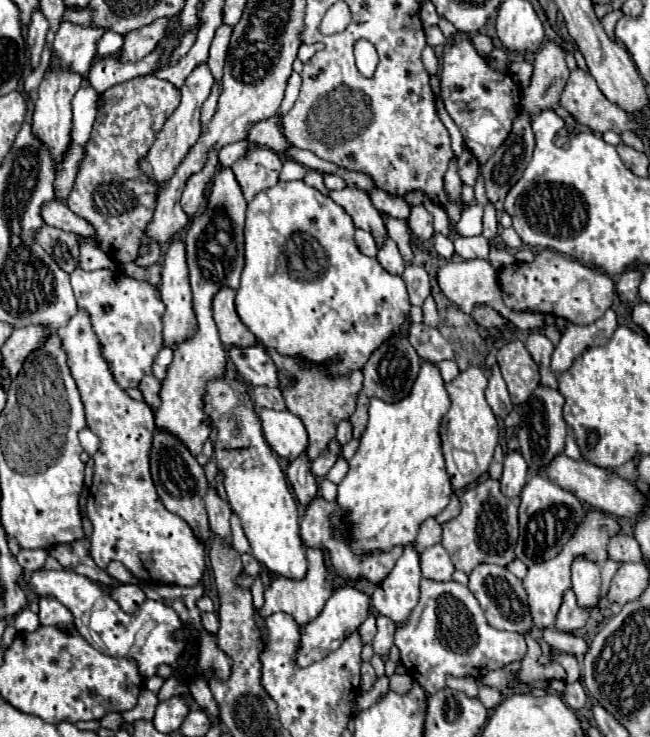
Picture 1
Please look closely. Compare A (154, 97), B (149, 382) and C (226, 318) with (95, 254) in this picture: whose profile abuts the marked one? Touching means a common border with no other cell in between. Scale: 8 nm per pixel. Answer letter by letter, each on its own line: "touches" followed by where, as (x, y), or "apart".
A: touches (101, 250)
B: apart
C: apart

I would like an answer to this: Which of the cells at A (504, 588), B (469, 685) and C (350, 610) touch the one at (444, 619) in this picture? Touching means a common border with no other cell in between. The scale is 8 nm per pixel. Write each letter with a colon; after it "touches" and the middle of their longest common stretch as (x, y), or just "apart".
A: touches (485, 615)
B: touches (459, 677)
C: apart

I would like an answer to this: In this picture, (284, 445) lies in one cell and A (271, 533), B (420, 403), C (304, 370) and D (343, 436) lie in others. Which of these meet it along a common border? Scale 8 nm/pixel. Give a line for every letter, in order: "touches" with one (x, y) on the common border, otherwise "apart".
A: touches (265, 437)
B: apart
C: touches (303, 426)
D: apart

